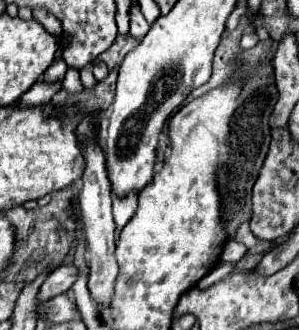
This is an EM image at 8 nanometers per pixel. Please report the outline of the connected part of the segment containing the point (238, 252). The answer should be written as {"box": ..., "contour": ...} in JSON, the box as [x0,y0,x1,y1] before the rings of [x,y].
{"box":[219,240,245,264],"contour":[[[229,240],[227,246],[223,248],[221,256],[219,256],[219,264],[225,264],[225,262],[237,262],[245,256],[245,246],[239,244],[237,240]]]}

